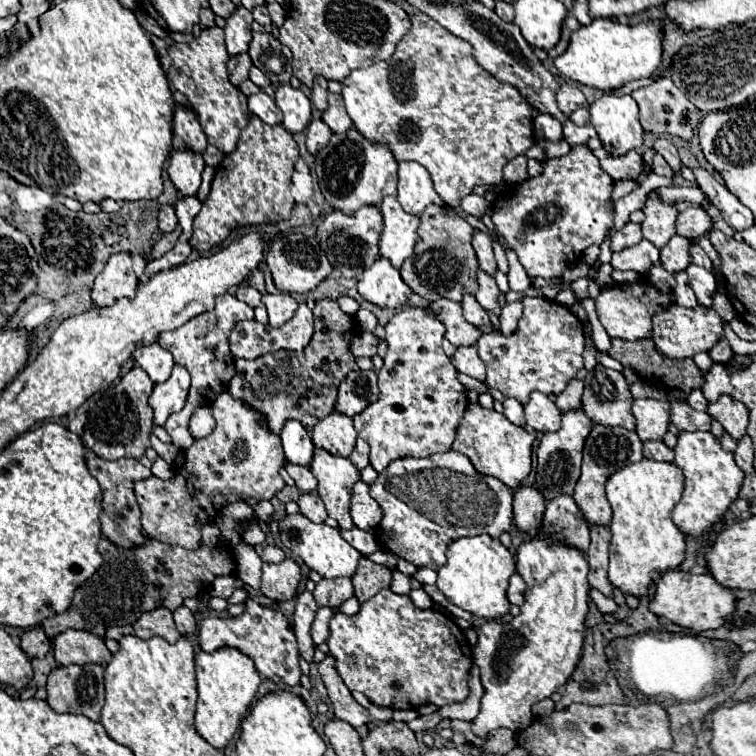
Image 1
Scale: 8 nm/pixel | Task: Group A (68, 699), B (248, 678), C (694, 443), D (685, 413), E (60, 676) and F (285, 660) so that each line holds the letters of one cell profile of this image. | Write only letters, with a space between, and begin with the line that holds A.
A E
B
C
D
F

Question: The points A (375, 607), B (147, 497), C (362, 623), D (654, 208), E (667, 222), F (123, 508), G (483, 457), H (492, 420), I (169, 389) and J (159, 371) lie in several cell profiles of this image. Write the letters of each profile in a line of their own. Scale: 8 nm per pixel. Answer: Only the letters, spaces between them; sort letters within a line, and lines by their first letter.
A C
B
D E
F
G H
I
J

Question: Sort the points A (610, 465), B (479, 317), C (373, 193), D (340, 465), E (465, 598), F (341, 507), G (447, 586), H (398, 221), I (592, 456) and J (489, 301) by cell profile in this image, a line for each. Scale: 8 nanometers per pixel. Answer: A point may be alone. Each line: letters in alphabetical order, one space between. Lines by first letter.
A I
B
C
D F
E G
H
J

